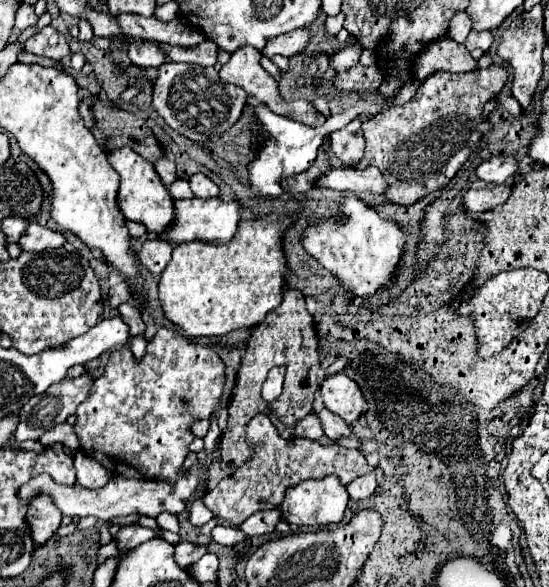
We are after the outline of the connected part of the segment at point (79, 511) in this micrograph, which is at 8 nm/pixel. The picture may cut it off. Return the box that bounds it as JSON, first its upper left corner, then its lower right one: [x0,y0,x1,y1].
[19,474,199,520]

